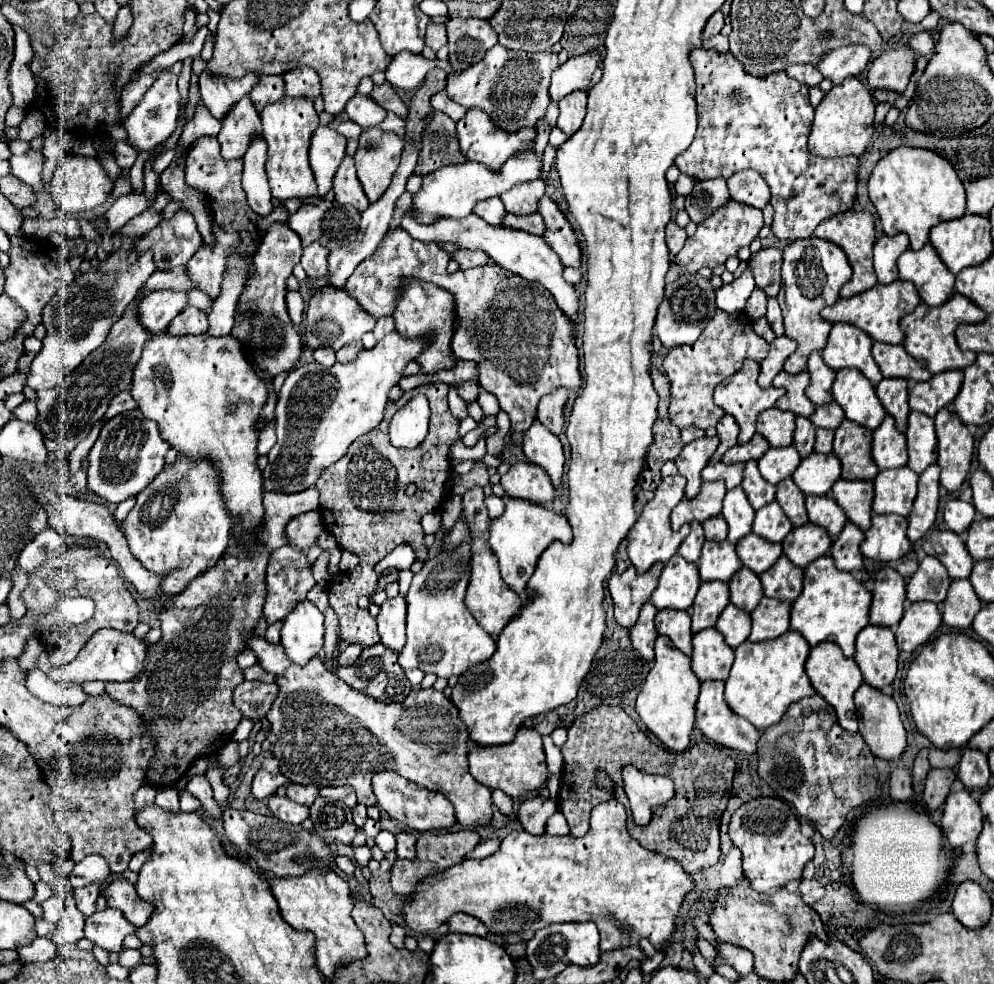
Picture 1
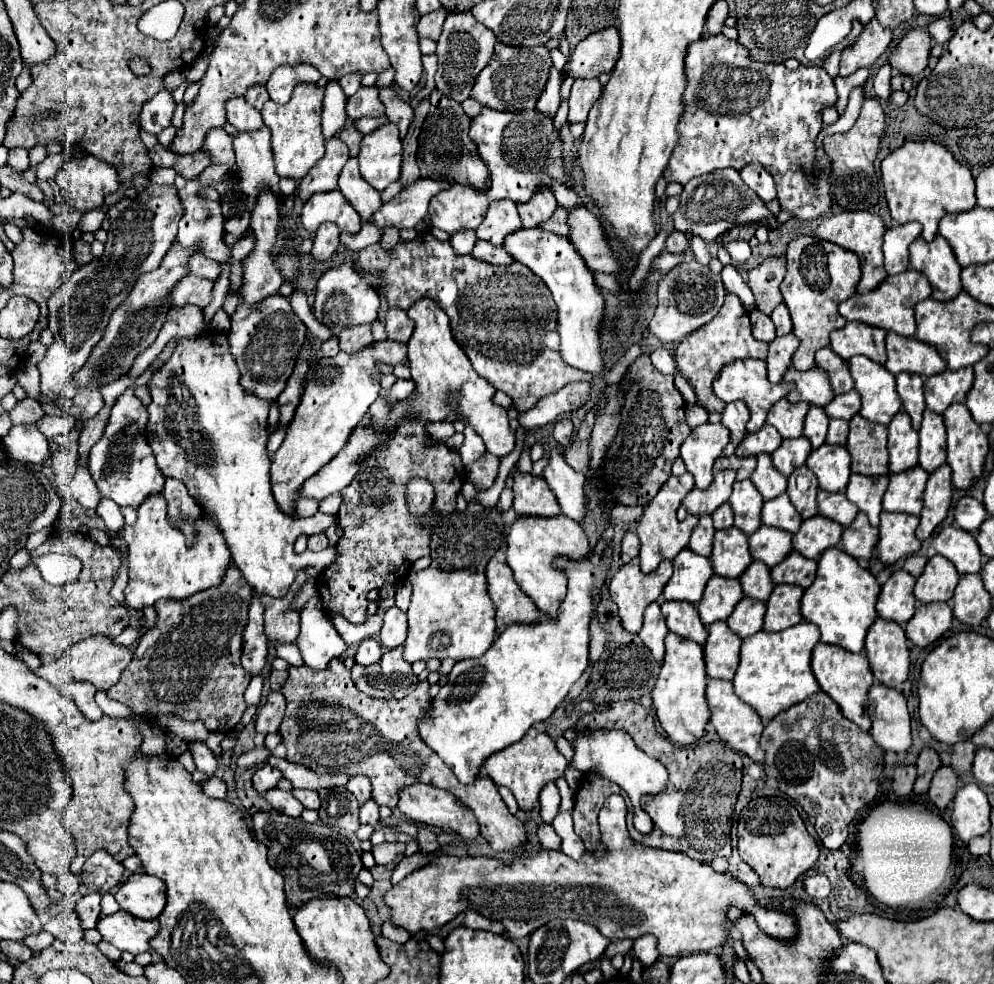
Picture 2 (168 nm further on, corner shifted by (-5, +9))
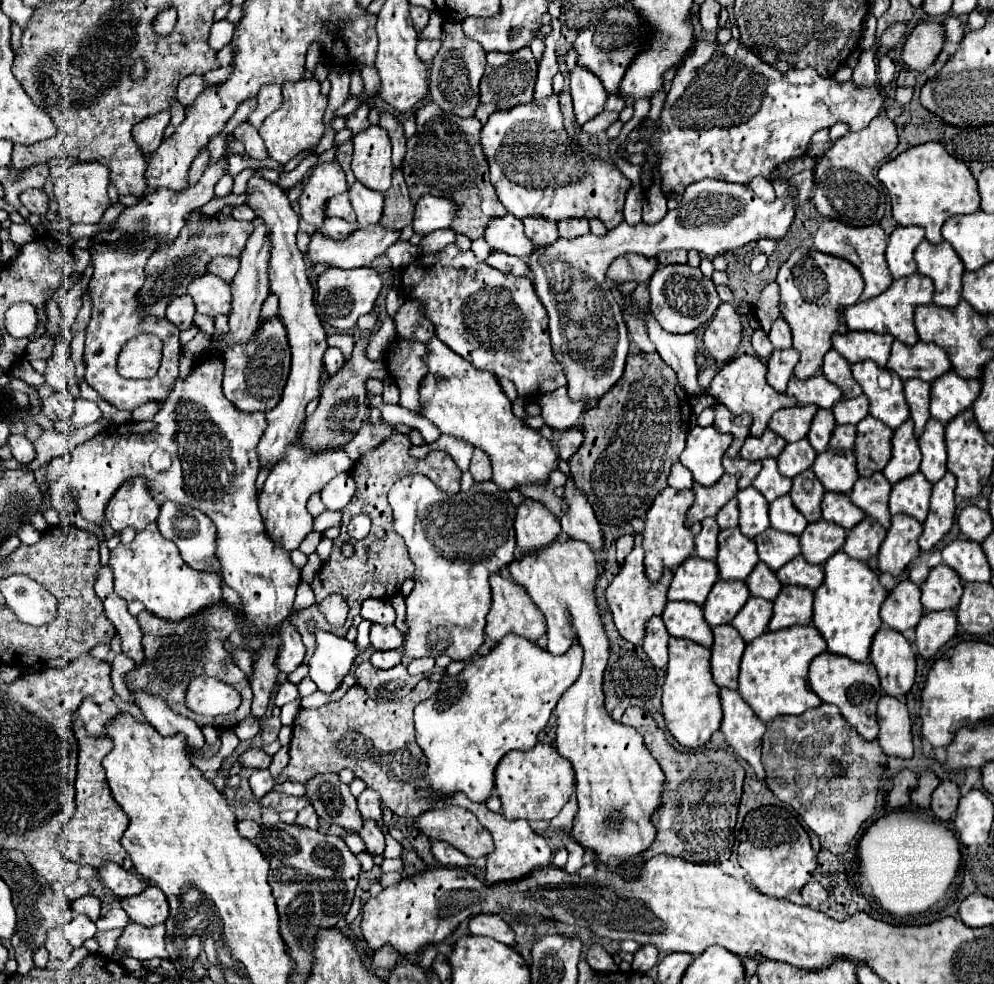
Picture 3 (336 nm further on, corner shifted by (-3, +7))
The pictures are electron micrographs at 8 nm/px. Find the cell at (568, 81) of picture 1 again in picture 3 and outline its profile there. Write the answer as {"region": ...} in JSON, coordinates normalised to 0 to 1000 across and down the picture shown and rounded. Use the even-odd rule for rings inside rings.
{"region":[[[632,6],[612,10],[608,14],[606,22],[608,24],[604,24],[604,26],[596,26],[596,28],[588,30],[579,39],[577,51],[581,55],[581,65],[586,65],[586,69],[594,69],[594,73],[598,73],[606,81],[606,85],[612,93],[622,96],[622,85],[624,85],[632,65],[642,55],[644,47],[648,45],[646,41],[650,41],[650,26],[644,22],[642,14]]]}

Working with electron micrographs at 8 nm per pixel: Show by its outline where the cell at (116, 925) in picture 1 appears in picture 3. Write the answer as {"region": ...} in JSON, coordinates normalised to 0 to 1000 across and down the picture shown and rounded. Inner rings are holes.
{"region":[[[129,937],[117,957],[119,963],[125,963],[129,972],[139,976],[169,974],[169,967],[165,963],[165,949],[167,949],[165,939],[147,943],[137,937]]]}

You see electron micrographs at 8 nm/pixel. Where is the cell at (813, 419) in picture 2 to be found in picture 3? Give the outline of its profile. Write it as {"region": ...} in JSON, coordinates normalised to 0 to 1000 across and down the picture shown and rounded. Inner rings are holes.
{"region":[[[835,417],[821,419],[817,433],[815,433],[815,439],[813,439],[813,449],[817,451],[817,455],[821,459],[829,459],[833,455],[833,447],[835,447],[839,433],[841,433],[841,429],[839,429],[839,423]]]}

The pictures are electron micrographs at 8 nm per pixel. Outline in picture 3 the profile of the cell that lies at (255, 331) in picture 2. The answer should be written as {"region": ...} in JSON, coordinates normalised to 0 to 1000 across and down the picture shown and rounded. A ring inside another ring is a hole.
{"region":[[[274,321],[274,323],[262,327],[262,333],[260,333],[258,341],[254,341],[254,346],[260,350],[260,354],[256,356],[254,362],[247,358],[247,352],[249,352],[252,348],[247,348],[247,350],[233,350],[231,354],[225,356],[225,370],[227,370],[227,374],[225,374],[225,400],[227,400],[229,407],[233,407],[233,411],[235,411],[237,415],[241,415],[241,417],[245,417],[245,419],[258,419],[258,417],[270,419],[270,417],[274,417],[274,415],[280,411],[280,407],[282,407],[282,402],[284,402],[284,396],[286,396],[286,390],[288,390],[288,382],[290,382],[290,378],[292,378],[292,352],[290,352],[290,346],[288,346],[288,333],[286,333],[286,329],[284,329],[284,325],[280,325],[280,321]]]}

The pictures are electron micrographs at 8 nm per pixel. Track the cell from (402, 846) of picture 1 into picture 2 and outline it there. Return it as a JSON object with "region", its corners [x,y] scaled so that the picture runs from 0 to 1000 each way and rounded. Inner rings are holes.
{"region":[[[431,839],[423,841],[423,846],[421,846],[421,858],[423,858],[423,862],[429,864],[429,866],[439,866],[439,864],[443,862],[443,858],[441,858],[441,854],[439,854],[439,846],[433,843]]]}

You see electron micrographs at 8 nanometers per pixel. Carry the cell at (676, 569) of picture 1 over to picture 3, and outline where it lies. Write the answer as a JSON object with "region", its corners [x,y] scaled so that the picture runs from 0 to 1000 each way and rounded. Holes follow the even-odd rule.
{"region":[[[694,565],[678,581],[676,593],[672,598],[672,610],[698,612],[706,616],[720,589],[722,589],[722,577],[718,569],[706,569],[702,565]]]}

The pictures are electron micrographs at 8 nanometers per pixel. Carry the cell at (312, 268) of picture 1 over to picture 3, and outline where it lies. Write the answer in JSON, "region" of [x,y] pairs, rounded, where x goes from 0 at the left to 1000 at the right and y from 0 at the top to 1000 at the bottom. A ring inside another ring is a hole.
{"region":[[[326,222],[326,228],[322,230],[324,240],[332,240],[336,244],[348,244],[350,238],[356,234],[358,230],[346,226],[344,222]]]}

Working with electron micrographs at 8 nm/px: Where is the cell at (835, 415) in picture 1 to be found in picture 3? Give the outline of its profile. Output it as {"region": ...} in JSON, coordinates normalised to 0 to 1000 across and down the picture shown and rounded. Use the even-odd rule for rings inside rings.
{"region":[[[863,402],[857,407],[845,407],[837,415],[841,431],[863,431],[873,421],[873,404]]]}

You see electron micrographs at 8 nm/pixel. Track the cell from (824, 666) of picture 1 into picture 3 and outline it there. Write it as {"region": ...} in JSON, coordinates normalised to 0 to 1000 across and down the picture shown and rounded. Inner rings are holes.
{"region":[[[827,663],[815,675],[815,697],[825,707],[827,713],[841,715],[851,730],[871,752],[879,752],[883,746],[881,734],[881,713],[887,707],[885,691],[877,673],[859,673],[855,669],[839,667],[837,663]]]}

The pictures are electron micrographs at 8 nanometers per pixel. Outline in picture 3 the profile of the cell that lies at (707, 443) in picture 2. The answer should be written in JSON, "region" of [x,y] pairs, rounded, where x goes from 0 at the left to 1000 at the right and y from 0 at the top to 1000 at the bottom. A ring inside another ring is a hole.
{"region":[[[699,433],[692,439],[688,459],[684,470],[696,480],[698,490],[706,494],[716,494],[726,482],[726,463],[736,451],[735,441],[726,441],[718,433]]]}

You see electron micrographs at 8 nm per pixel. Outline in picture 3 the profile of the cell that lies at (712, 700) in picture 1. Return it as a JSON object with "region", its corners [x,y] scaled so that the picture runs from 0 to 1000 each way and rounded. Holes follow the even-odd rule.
{"region":[[[724,699],[724,713],[728,724],[724,744],[730,748],[730,756],[759,780],[763,793],[769,793],[769,780],[765,774],[765,756],[767,746],[771,744],[769,734],[746,711],[742,701]]]}

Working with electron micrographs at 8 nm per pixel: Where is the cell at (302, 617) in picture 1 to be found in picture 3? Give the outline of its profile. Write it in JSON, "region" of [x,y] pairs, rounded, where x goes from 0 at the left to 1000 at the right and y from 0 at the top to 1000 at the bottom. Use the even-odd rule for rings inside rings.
{"region":[[[364,630],[360,636],[360,652],[350,652],[334,642],[317,639],[318,661],[310,673],[312,689],[320,701],[336,703],[344,689],[350,685],[358,667],[372,657],[372,630]]]}

